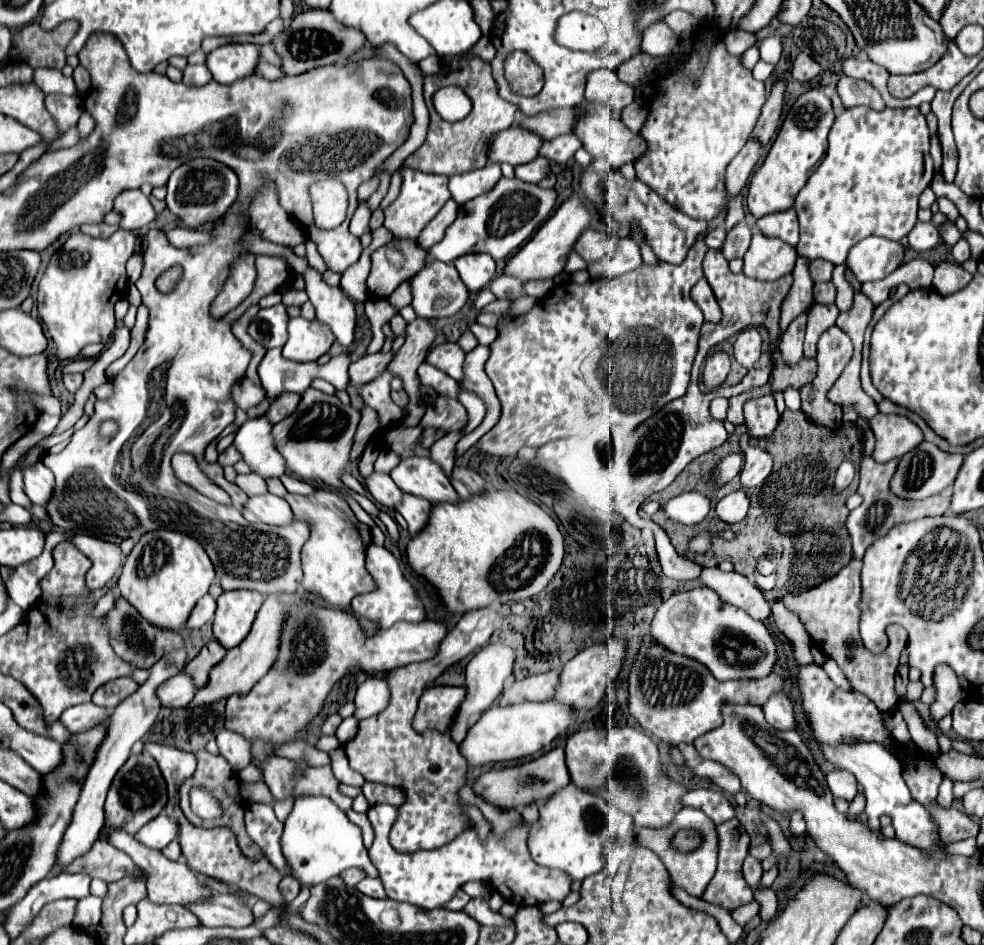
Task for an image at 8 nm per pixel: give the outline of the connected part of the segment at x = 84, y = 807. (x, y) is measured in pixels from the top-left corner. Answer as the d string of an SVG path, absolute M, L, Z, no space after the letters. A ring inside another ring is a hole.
M173 650L169 652L167 656L163 656L153 668L151 668L151 676L149 680L135 692L131 694L127 700L123 700L115 710L113 714L109 716L109 724L107 724L107 734L103 738L103 744L97 748L95 752L95 760L93 764L89 766L87 770L87 776L85 776L85 782L83 782L83 790L81 790L81 796L73 808L73 816L71 816L71 822L63 834L63 840L59 844L59 850L57 850L57 860L55 860L55 866L69 866L73 860L81 858L83 854L87 854L91 850L91 846L95 844L95 840L99 838L99 832L105 824L105 814L103 814L103 804L105 804L105 796L107 796L107 790L111 786L111 780L115 778L115 772L119 770L119 766L125 764L125 760L129 758L131 754L131 746L143 738L149 728L153 726L157 714L159 714L159 700L155 696L155 688L159 684L163 684L165 680L169 680L171 676L179 674L179 670L185 666L187 662L187 654L185 650Z

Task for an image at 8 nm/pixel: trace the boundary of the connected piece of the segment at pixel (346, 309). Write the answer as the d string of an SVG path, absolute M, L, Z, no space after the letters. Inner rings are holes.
M307 268L303 280L307 284L305 292L317 310L317 320L329 324L337 342L349 349L355 340L357 318L353 300L341 288L327 286L315 268Z

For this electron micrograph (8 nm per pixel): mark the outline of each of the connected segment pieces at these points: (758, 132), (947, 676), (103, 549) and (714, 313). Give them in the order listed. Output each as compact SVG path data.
M783 80L775 82L775 86L771 90L771 96L767 98L767 102L761 110L761 116L757 118L757 124L755 124L755 128L749 136L751 140L759 140L761 148L767 146L767 142L771 140L771 136L777 130L777 122L779 122L781 108L783 108L783 92L785 92L785 82Z
M939 664L935 668L935 682L933 682L933 686L935 686L937 696L935 696L935 702L929 706L929 710L931 710L931 720L939 722L967 694L959 686L955 672L951 672L951 666L947 666L947 664Z
M77 534L73 542L93 562L87 576L89 588L103 588L121 570L123 554L119 544L95 536L87 536L87 534Z
M701 278L693 288L691 288L691 298L693 302L701 308L705 322L719 322L721 320L721 308L713 296L713 290L705 278Z

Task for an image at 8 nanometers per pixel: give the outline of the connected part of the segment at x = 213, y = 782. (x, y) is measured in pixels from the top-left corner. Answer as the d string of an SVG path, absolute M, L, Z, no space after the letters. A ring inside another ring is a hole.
M201 750L201 752L197 754L197 770L195 770L193 778L189 778L189 780L183 782L183 786L179 788L179 796L181 796L181 810L183 810L183 814L187 816L187 820L189 820L191 824L201 826L201 828L227 826L227 828L231 828L231 830L235 832L235 836L237 836L237 840L239 840L239 846L243 848L243 852L245 852L249 858L255 860L255 858L261 856L259 846L257 846L257 844L247 836L247 832L245 832L243 808L241 808L241 796L239 796L239 778L237 778L237 774L229 768L229 764L227 764L225 758L221 758L221 756L213 756L213 754L209 754L207 750ZM193 786L209 786L209 792L213 792L213 796L217 798L217 802L219 802L221 808L223 808L223 816L221 816L219 820L201 820L199 816L193 814L193 810L191 810L191 806L189 806L189 802L187 802L187 798L189 798L189 790L191 790Z

